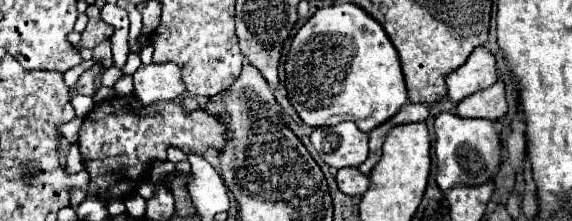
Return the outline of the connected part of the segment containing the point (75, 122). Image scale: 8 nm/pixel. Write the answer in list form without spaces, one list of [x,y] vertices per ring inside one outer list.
[[[74,117],[72,121],[68,121],[66,125],[62,125],[62,127],[60,127],[60,133],[62,133],[70,143],[76,143],[76,141],[78,141],[78,133],[80,133],[82,123],[84,123],[84,119]]]

